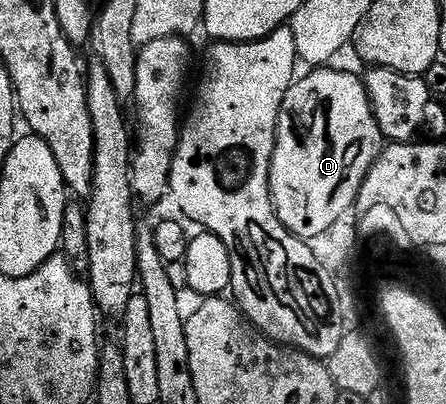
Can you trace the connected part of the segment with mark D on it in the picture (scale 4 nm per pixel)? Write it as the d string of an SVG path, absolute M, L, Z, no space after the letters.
M315 67L310 70L308 77L300 76L291 90L285 95L283 106L279 112L279 126L275 132L275 150L271 160L271 198L275 204L277 215L281 219L284 227L293 235L308 239L315 235L320 235L323 231L336 223L337 219L344 214L347 209L354 206L358 199L362 184L365 183L366 176L370 169L378 160L380 153L385 148L385 138L381 127L375 118L375 108L371 106L371 96L367 93L367 87L362 76L354 77L351 73L346 73L343 69L331 69L335 67Z

